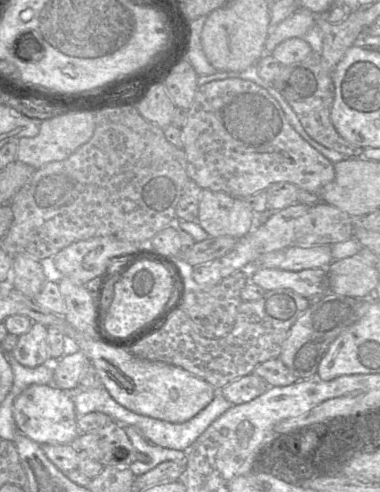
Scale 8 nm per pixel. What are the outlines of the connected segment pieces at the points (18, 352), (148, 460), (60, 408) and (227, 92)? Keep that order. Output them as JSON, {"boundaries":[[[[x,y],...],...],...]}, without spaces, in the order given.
{"boundaries":[[[[33,323],[30,329],[18,337],[12,356],[21,365],[34,368],[48,360],[47,327]]],[[[124,426],[124,429],[134,448],[138,451],[138,460],[129,466],[135,476],[147,473],[165,461],[184,461],[186,458],[185,451],[148,443],[134,426]]],[[[55,385],[28,386],[15,398],[12,413],[18,431],[40,445],[70,444],[80,435],[72,393]]],[[[228,78],[198,87],[182,127],[182,136],[188,176],[202,189],[247,197],[265,191],[273,183],[290,182],[319,195],[320,189],[335,177],[334,164],[301,137],[267,90],[249,80]]]]}

